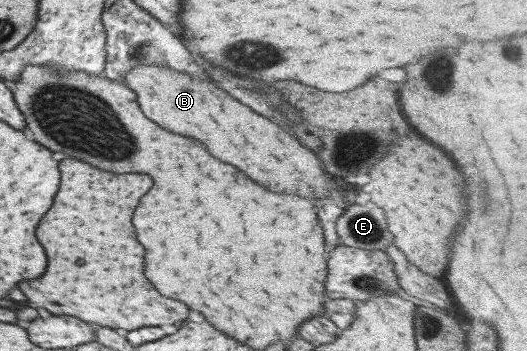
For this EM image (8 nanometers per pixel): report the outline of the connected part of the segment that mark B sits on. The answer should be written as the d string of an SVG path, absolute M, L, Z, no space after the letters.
M138 63L125 73L122 83L135 93L139 110L148 119L170 133L200 141L212 157L238 167L254 183L276 189L278 179L278 191L274 193L300 191L304 199L320 199L320 195L328 193L338 197L332 191L332 183L324 177L320 159L312 151L302 147L296 137L290 137L286 129L250 110L212 81L161 65Z

